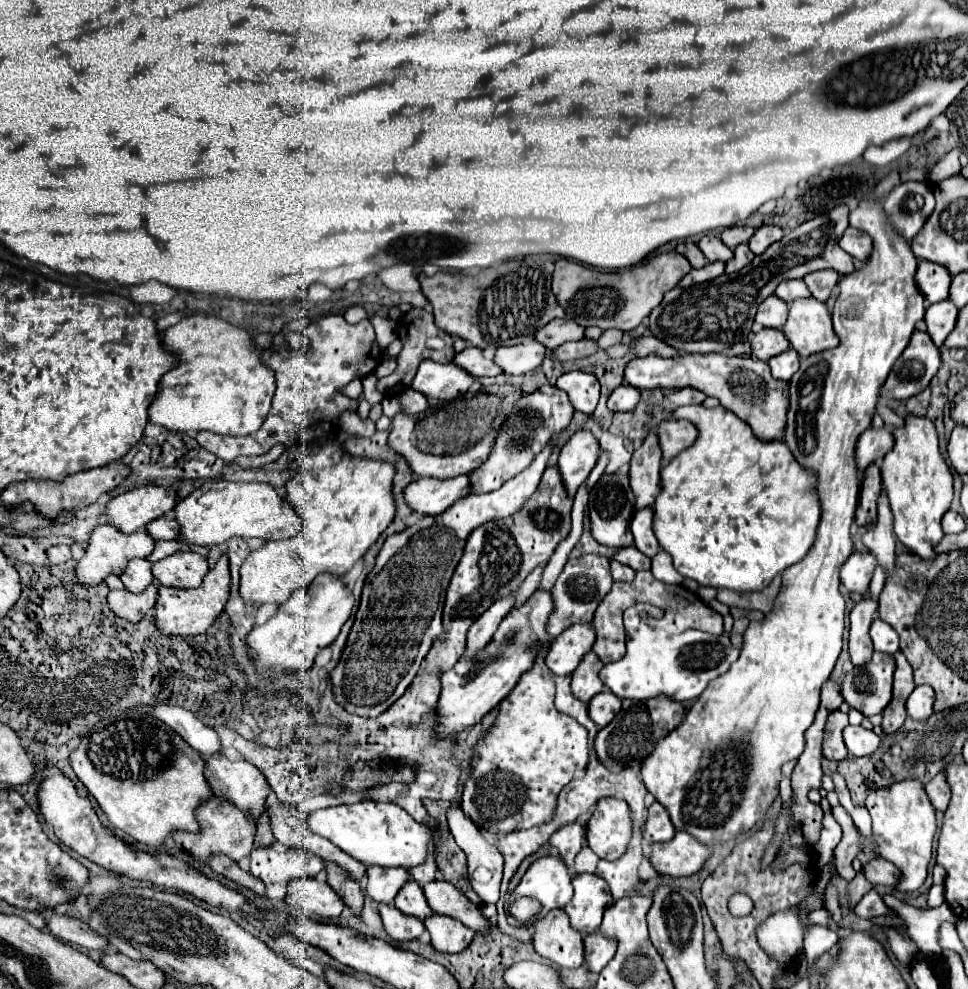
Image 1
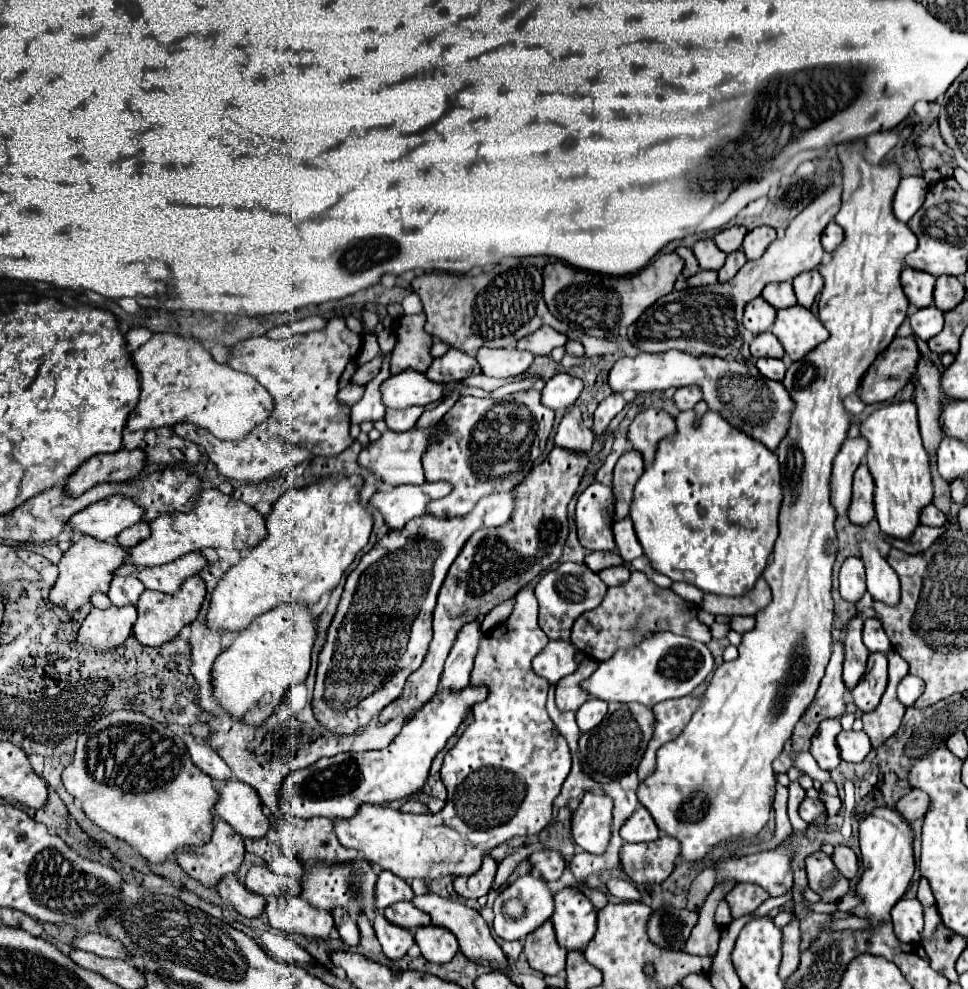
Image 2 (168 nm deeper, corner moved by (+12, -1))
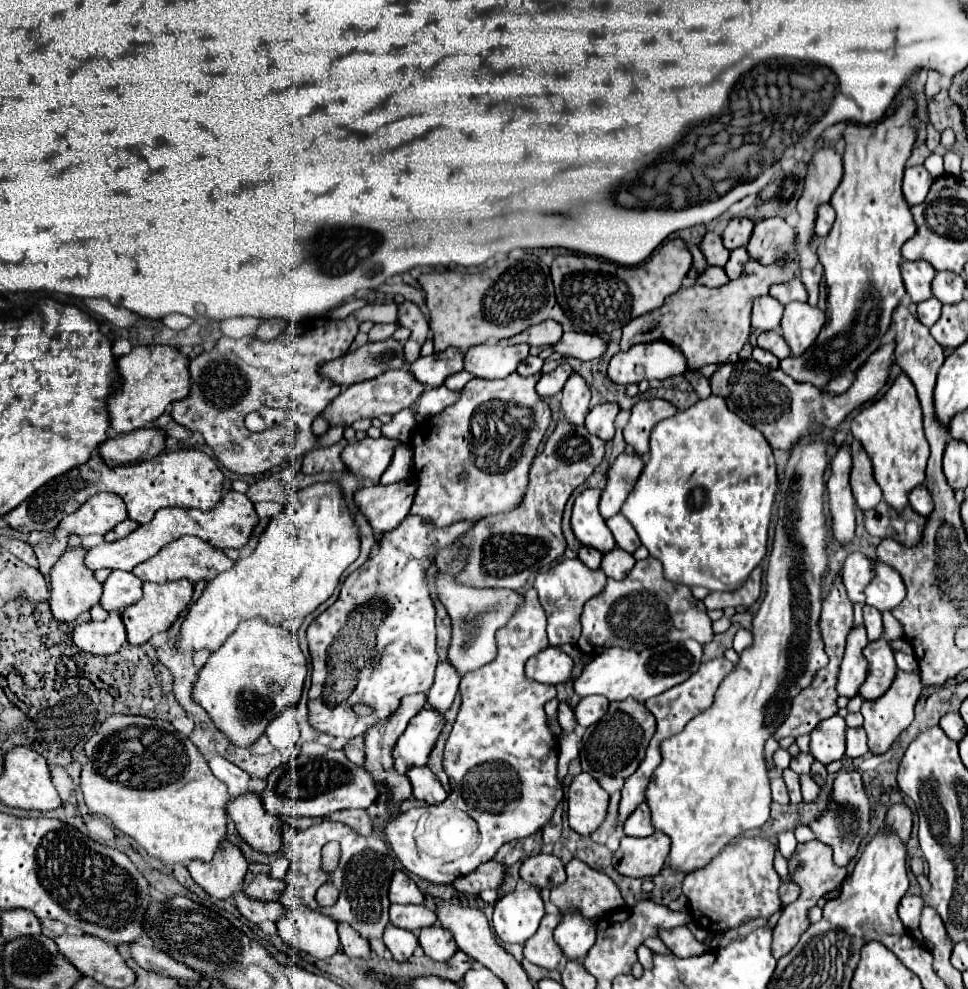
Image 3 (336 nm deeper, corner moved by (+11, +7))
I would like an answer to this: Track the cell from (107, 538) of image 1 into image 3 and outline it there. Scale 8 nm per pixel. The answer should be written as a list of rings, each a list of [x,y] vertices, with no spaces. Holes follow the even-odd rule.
[[[75,546],[75,548],[65,550],[65,554],[55,562],[55,566],[51,570],[51,590],[49,590],[51,596],[49,596],[49,606],[51,606],[53,616],[57,620],[61,620],[61,622],[75,620],[81,612],[89,610],[101,598],[103,584],[95,578],[93,570],[85,568],[85,562],[83,562],[85,552],[87,552],[85,546]]]

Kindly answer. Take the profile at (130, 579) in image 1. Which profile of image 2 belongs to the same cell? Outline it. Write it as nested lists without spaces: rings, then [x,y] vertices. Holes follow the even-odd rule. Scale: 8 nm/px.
[[[114,576],[110,582],[108,598],[114,606],[134,606],[144,592],[144,584],[134,576]]]

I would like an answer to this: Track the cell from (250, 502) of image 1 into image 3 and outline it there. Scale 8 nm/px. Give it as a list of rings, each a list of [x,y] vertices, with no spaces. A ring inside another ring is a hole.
[[[225,482],[223,498],[215,508],[211,508],[207,512],[191,510],[191,508],[189,510],[187,508],[161,508],[161,510],[157,510],[155,518],[149,524],[139,526],[129,536],[125,536],[117,542],[103,542],[103,544],[91,548],[85,556],[85,564],[87,564],[87,568],[93,568],[93,570],[99,570],[99,568],[133,570],[137,564],[153,558],[163,546],[171,544],[173,540],[179,540],[181,536],[197,536],[221,550],[223,548],[241,548],[249,542],[257,522],[259,522],[259,516],[255,512],[253,502],[245,494],[235,492],[231,488],[231,484]]]

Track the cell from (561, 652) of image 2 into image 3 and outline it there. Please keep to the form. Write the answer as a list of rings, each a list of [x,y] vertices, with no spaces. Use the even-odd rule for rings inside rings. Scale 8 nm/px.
[[[549,646],[527,660],[525,674],[527,678],[543,684],[561,684],[569,680],[571,668],[573,668],[571,656],[567,656],[561,648]]]

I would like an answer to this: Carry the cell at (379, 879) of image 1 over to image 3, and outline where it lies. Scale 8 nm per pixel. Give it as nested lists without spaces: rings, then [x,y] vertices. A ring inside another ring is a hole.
[[[395,870],[393,880],[389,884],[389,900],[397,904],[421,904],[423,894],[405,872]]]

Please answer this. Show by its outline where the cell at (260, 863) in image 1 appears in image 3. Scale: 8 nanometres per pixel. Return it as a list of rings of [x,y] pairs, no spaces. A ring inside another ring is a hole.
[[[257,874],[247,886],[245,894],[255,900],[279,900],[285,890],[285,880],[271,878],[269,874]]]

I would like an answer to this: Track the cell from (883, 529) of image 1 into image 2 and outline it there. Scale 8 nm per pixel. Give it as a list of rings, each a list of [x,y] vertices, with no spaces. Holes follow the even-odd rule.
[[[862,542],[862,560],[866,566],[866,590],[872,600],[894,606],[900,602],[900,580],[898,574],[890,568],[886,558],[880,556],[876,546]]]

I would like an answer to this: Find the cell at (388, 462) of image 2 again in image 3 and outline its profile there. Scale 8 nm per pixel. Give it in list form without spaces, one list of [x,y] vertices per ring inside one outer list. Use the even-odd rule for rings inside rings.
[[[381,436],[381,438],[365,438],[361,442],[349,444],[347,450],[341,452],[343,462],[351,472],[357,472],[365,478],[371,478],[375,484],[379,482],[381,474],[391,464],[393,452],[399,446],[399,440]]]

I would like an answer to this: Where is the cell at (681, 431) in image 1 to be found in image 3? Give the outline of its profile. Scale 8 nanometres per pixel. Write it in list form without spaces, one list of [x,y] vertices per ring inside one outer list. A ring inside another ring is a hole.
[[[659,398],[639,400],[633,406],[629,424],[623,430],[625,442],[631,444],[639,456],[647,454],[649,452],[649,434],[651,434],[653,426],[675,414],[677,414],[677,408],[667,400],[659,400]]]

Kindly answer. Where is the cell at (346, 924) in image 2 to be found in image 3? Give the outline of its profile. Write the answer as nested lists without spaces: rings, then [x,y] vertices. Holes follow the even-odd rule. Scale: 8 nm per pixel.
[[[337,924],[337,932],[339,932],[339,940],[341,940],[341,950],[351,956],[351,958],[369,958],[371,948],[369,942],[361,936],[357,936],[357,932],[353,932],[353,928],[349,928],[349,924]]]

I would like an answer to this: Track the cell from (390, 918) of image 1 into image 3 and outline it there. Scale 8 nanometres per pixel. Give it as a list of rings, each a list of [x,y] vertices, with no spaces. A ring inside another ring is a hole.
[[[387,924],[385,934],[383,934],[383,942],[391,950],[395,960],[405,962],[417,946],[417,936],[413,932],[405,932],[403,928],[393,928],[393,924]]]

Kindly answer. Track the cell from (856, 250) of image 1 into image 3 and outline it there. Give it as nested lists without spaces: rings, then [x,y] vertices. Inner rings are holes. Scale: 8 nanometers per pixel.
[[[829,204],[819,206],[819,210],[817,210],[817,222],[815,222],[815,234],[825,238],[829,234],[829,230],[831,230],[833,222],[835,222],[835,210]]]

